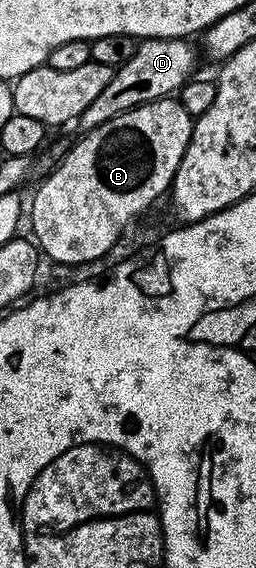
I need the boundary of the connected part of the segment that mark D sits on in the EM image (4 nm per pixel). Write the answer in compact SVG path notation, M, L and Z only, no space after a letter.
M186 38L182 39L144 39L138 44L125 65L114 68L109 85L101 89L97 101L85 109L77 120L80 132L92 131L97 125L133 109L137 105L152 103L164 97L171 97L187 80L196 74L195 51Z

